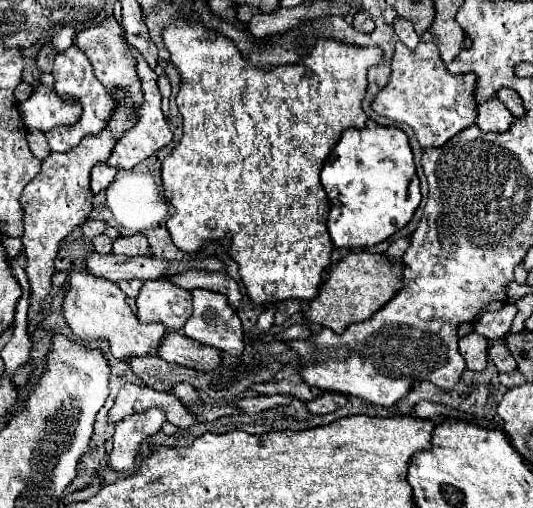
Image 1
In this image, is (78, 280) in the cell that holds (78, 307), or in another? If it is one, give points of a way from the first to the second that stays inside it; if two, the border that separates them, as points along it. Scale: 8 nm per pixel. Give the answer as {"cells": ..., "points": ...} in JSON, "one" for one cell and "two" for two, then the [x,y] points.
{"cells":"one","points":[[86,294]]}

